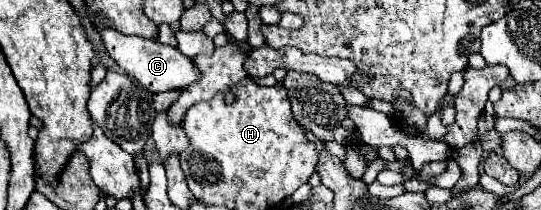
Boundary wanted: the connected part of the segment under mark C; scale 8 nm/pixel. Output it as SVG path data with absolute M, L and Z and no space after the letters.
M103 29L101 39L107 47L107 53L119 63L119 67L127 75L137 79L151 93L181 89L181 87L187 87L189 83L193 83L193 79L197 79L197 67L193 67L193 61L189 57L185 57L183 53L179 53L177 47L163 45L163 43L151 41L151 39L133 37L133 35L131 37L119 35L113 29Z

